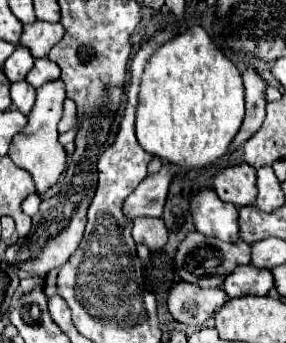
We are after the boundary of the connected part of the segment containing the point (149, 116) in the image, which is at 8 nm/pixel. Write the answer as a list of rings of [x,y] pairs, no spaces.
[[[191,27],[163,43],[145,63],[139,85],[137,141],[145,151],[179,167],[205,167],[221,157],[243,122],[243,79],[233,61],[215,47],[203,27]]]

